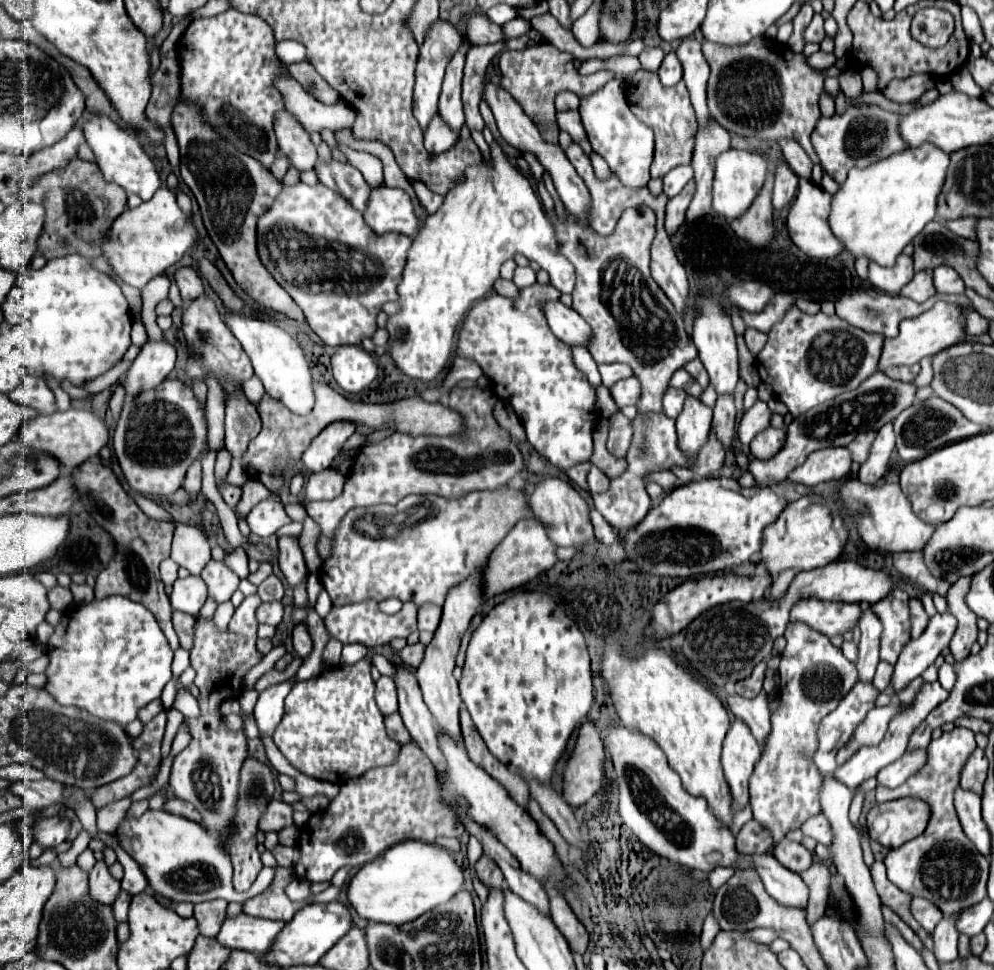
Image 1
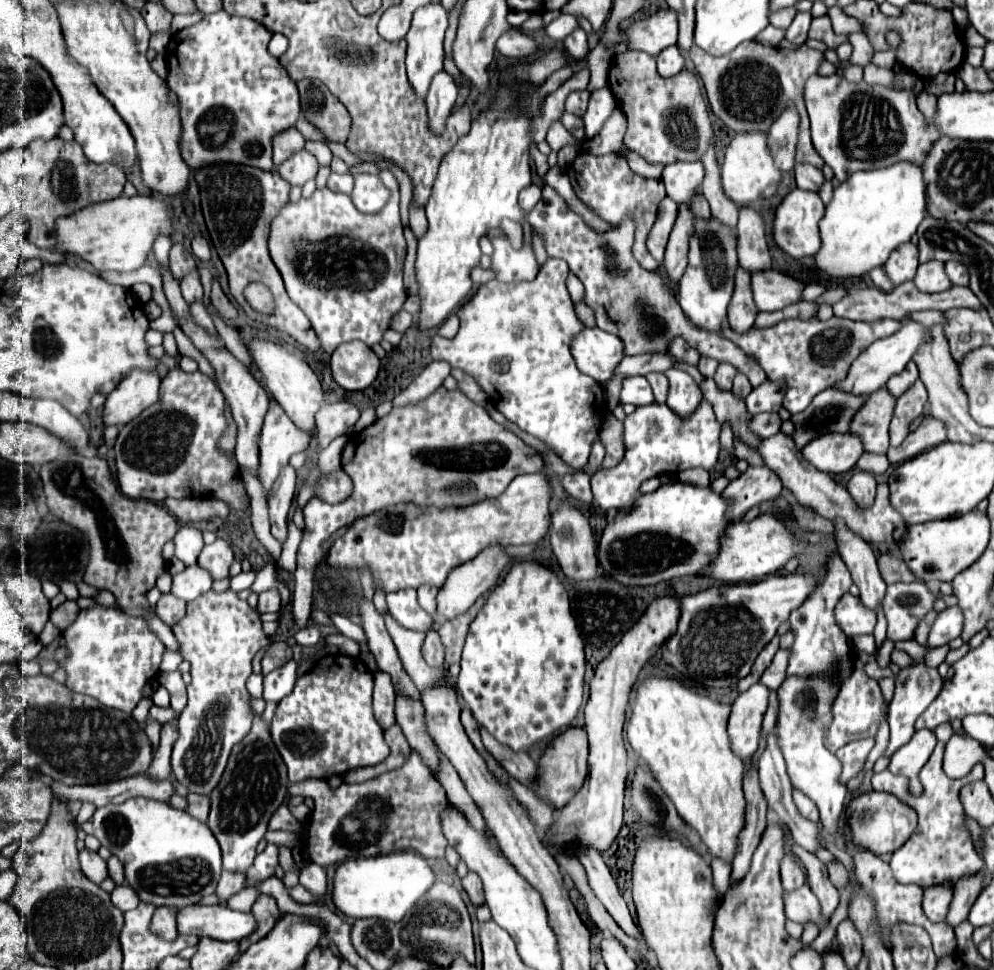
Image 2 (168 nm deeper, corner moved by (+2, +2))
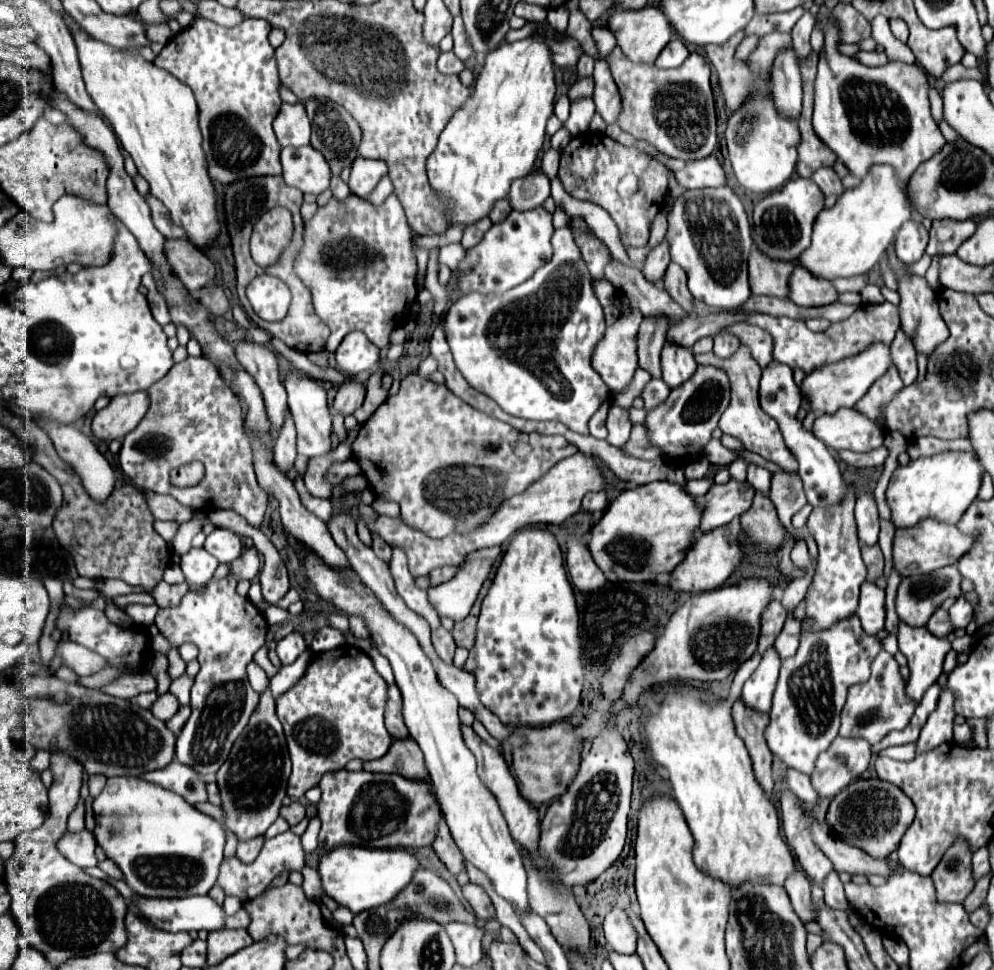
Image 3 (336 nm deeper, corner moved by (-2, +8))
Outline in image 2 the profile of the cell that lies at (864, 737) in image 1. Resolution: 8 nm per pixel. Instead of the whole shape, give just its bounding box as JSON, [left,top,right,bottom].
[835,739,875,785]

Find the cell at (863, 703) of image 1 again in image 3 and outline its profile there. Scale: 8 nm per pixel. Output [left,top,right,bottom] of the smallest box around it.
[841,651,915,745]

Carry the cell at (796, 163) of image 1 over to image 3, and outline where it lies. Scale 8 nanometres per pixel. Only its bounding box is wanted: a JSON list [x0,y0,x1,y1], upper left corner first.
[811,167,843,195]

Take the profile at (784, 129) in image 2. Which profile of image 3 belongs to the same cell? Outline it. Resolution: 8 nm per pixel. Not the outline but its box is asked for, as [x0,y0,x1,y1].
[773,49,801,121]

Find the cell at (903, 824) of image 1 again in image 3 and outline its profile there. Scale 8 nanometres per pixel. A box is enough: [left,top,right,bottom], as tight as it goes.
[827,779,915,859]

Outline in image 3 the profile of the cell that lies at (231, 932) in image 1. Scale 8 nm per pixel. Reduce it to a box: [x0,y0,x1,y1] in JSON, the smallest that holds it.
[137,897,225,931]

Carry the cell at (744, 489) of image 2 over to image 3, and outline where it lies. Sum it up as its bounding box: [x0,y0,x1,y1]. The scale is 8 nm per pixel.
[697,479,755,533]

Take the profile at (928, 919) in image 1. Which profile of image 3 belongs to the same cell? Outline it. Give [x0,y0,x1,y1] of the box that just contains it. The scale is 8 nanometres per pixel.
[931,841,975,903]

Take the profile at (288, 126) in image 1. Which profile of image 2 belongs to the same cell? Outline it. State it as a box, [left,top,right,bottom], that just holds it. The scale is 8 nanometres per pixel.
[277,149,319,187]

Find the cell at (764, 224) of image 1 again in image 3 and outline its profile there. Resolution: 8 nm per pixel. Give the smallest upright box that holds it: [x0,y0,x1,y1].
[749,247,795,295]

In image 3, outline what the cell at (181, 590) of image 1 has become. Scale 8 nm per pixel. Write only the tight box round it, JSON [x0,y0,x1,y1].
[181,549,219,585]

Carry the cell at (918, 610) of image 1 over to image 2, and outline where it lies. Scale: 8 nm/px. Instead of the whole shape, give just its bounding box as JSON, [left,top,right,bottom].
[915,611,937,645]

